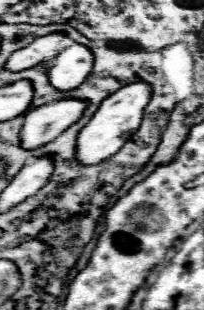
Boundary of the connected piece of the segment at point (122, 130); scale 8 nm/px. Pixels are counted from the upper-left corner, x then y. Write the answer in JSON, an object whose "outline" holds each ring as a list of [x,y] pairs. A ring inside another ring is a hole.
{"outline":[[[132,83],[132,85],[120,87],[116,93],[106,97],[100,103],[98,111],[92,115],[92,119],[86,123],[86,127],[82,127],[78,133],[78,139],[76,139],[78,163],[80,165],[98,165],[100,161],[114,155],[122,147],[122,143],[126,143],[126,139],[130,139],[130,135],[134,135],[134,131],[140,127],[142,113],[150,101],[150,95],[152,95],[150,85]]]}

